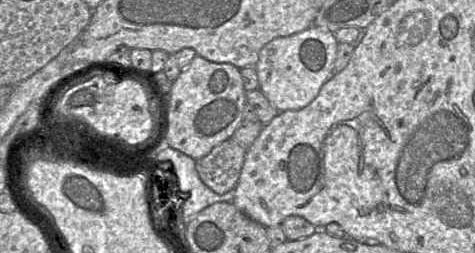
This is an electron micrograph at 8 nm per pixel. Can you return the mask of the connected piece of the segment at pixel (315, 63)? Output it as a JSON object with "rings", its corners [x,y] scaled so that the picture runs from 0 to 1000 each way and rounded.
{"rings":[[[663,103],[571,158],[547,198],[535,261],[547,360],[585,443],[644,423],[697,304],[709,182],[712,166],[699,126]]]}

